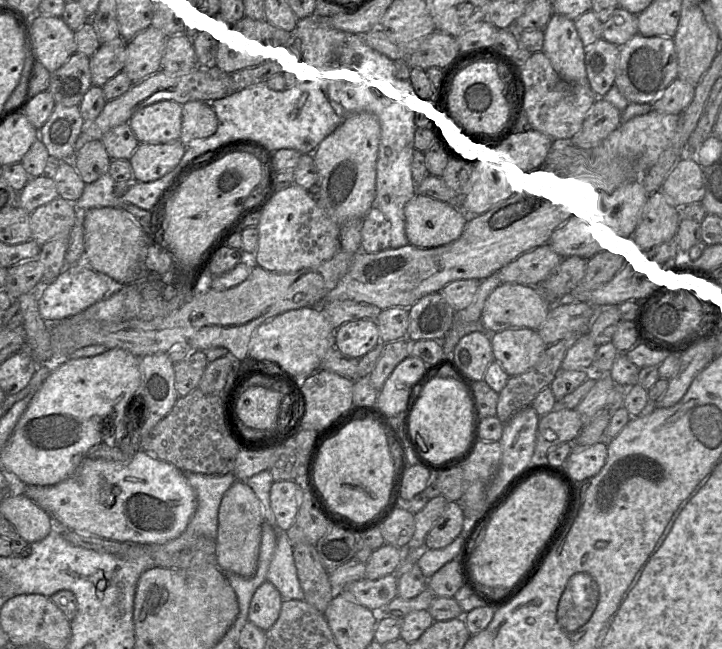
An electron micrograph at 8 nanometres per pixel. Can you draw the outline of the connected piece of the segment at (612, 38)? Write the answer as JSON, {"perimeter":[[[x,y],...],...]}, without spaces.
{"perimeter":[[[618,7],[606,22],[602,23],[602,38],[621,47],[638,34],[637,16]]]}

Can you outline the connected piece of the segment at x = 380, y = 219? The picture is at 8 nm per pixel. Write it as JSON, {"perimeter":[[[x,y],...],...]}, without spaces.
{"perimeter":[[[374,205],[361,220],[361,249],[378,252],[390,248],[391,224]]]}

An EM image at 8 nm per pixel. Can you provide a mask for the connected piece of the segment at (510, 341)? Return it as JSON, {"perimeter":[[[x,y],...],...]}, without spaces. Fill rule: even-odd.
{"perimeter":[[[509,328],[490,334],[494,360],[510,376],[521,375],[533,368],[548,345],[538,330]]]}

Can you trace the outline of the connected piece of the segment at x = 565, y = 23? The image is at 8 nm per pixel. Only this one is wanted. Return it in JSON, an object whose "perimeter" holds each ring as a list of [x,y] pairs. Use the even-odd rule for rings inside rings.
{"perimeter":[[[552,14],[543,33],[542,52],[555,71],[571,83],[589,85],[584,60],[585,48],[574,20],[562,14]]]}

